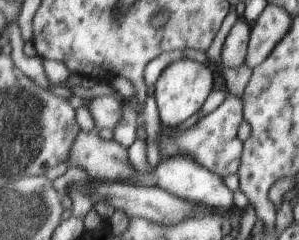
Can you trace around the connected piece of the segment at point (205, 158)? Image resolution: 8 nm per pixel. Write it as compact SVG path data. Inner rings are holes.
M229 95L229 98L215 112L208 114L205 118L201 118L198 123L189 130L177 130L176 127L167 127L163 124L158 142L161 148L161 164L166 163L170 158L178 157L179 155L189 155L193 157L199 164L205 166L214 173L221 175L223 178L231 176L231 174L240 174L246 143L241 140L240 130L243 122L246 121L246 102L243 97ZM167 128L173 128L170 133L166 133Z

